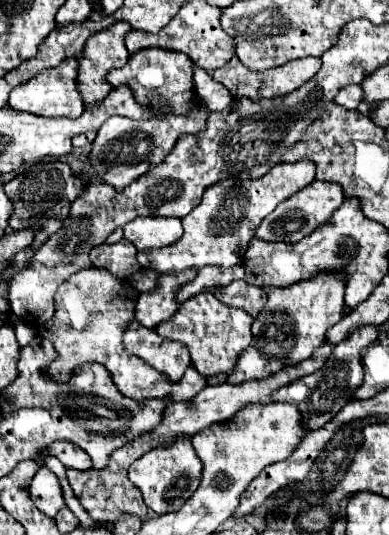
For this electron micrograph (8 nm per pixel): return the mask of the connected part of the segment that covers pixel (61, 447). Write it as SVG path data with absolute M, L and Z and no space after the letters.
M59 441L59 443L53 443L51 447L47 447L47 451L43 451L39 463L43 463L43 459L47 455L55 455L65 467L73 467L73 469L89 469L91 467L89 455L83 453L81 447L67 443L67 441Z

